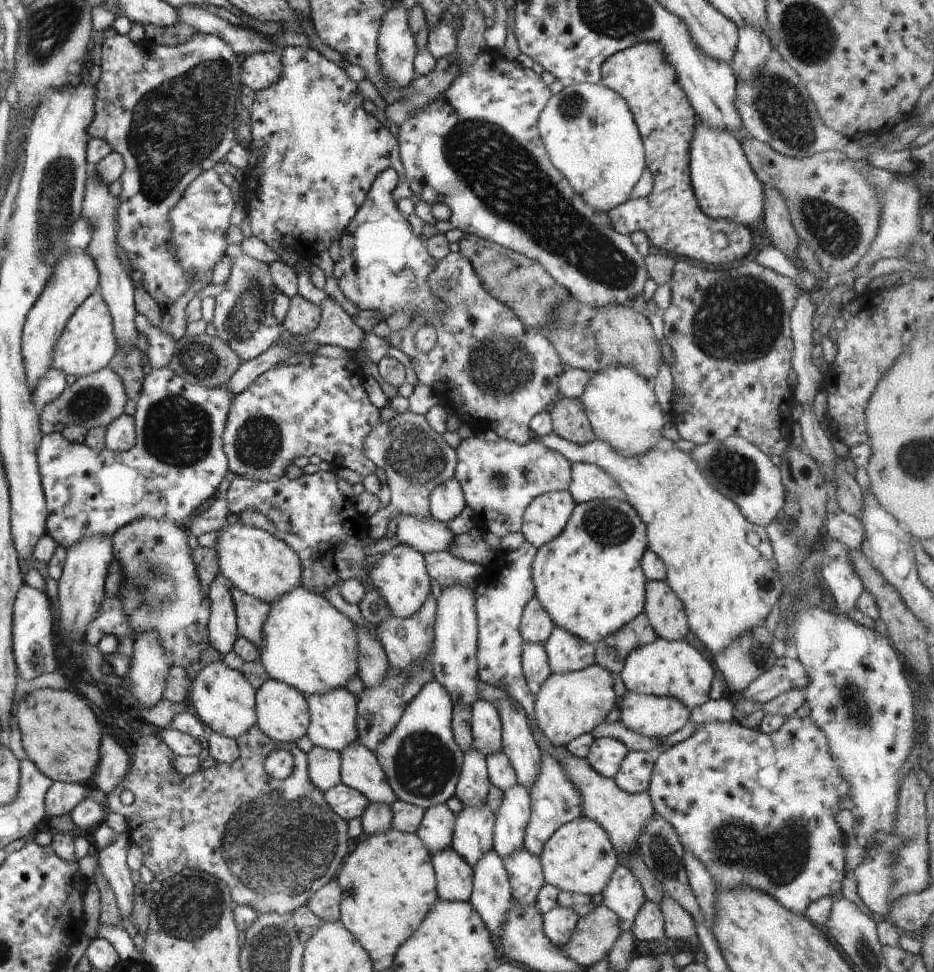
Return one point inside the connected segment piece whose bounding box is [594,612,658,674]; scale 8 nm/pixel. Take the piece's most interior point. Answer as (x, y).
(611, 652)

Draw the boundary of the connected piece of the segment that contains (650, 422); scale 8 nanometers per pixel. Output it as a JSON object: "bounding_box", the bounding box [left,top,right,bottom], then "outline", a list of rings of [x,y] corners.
{"bounding_box":[580,366,667,458],"outline":[[[609,366],[595,372],[580,399],[595,438],[608,442],[608,446],[612,446],[612,450],[624,455],[624,458],[644,456],[663,437],[661,432],[667,420],[658,404],[652,381],[631,368]]]}

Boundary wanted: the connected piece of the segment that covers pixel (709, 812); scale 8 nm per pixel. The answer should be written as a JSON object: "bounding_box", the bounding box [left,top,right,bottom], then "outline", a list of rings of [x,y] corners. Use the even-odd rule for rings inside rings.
{"bounding_box":[648,715,850,915],"outline":[[[797,715],[786,717],[786,722],[782,724],[780,730],[764,734],[758,729],[745,728],[735,720],[730,722],[710,722],[710,724],[696,724],[691,736],[671,746],[658,759],[652,771],[652,778],[649,782],[648,796],[650,796],[655,813],[666,819],[668,824],[678,834],[683,848],[692,852],[699,862],[704,864],[710,873],[716,886],[724,889],[736,888],[736,886],[748,886],[754,890],[760,890],[762,894],[768,894],[776,899],[786,910],[794,914],[804,915],[808,905],[819,898],[836,896],[836,892],[842,890],[842,880],[844,880],[847,867],[844,864],[846,852],[845,834],[836,824],[836,815],[840,812],[840,800],[848,797],[850,786],[848,780],[840,776],[840,770],[834,758],[825,750],[824,734],[816,723],[807,716],[800,718]]]}

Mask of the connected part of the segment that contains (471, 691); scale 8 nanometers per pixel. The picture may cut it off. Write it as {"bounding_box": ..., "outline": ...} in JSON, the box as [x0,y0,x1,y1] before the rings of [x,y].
{"bounding_box":[430,586,478,705],"outline":[[[450,586],[441,590],[437,601],[434,623],[434,640],[430,661],[432,674],[450,694],[453,704],[473,705],[478,700],[478,624],[475,609],[475,592],[464,586]]]}

